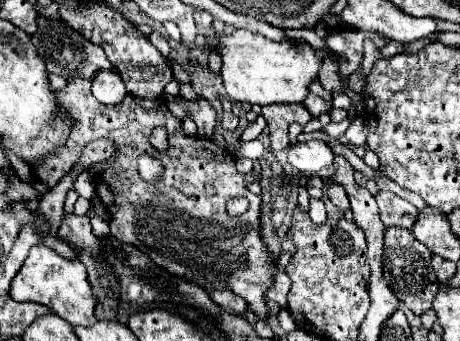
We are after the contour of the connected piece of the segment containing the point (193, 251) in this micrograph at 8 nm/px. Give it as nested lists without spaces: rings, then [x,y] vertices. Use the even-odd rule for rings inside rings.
[[[70,78],[68,84],[56,92],[56,102],[60,104],[62,112],[66,112],[70,116],[70,120],[74,122],[74,128],[72,128],[70,136],[66,138],[62,152],[54,152],[54,156],[46,156],[46,160],[42,160],[42,164],[30,164],[32,174],[38,180],[42,180],[44,184],[48,184],[50,188],[54,188],[66,174],[70,174],[78,166],[80,154],[88,142],[92,142],[96,138],[112,140],[116,146],[116,152],[112,154],[114,162],[100,162],[100,172],[96,174],[96,180],[94,180],[96,194],[98,194],[100,202],[106,206],[106,210],[110,212],[108,224],[112,228],[112,236],[126,244],[134,244],[140,252],[146,252],[150,256],[150,260],[154,260],[154,264],[158,264],[172,276],[190,280],[192,284],[202,284],[202,288],[206,288],[208,292],[222,290],[222,288],[232,290],[236,296],[240,296],[248,302],[250,310],[256,314],[258,320],[268,322],[266,292],[274,284],[274,276],[278,272],[278,260],[272,258],[272,252],[268,250],[268,246],[264,244],[264,240],[260,236],[262,198],[248,190],[250,182],[258,182],[262,178],[260,172],[258,174],[256,172],[240,174],[236,170],[234,156],[226,148],[214,144],[208,138],[186,136],[182,132],[182,124],[170,114],[170,110],[166,108],[166,100],[162,100],[162,98],[142,100],[138,96],[126,94],[126,98],[120,104],[106,106],[92,96],[90,80]],[[156,126],[164,126],[168,130],[170,148],[168,148],[168,152],[164,152],[164,156],[158,156],[160,164],[164,166],[162,176],[156,182],[146,182],[138,172],[138,158],[142,154],[154,156],[156,150],[150,146],[148,138]],[[232,196],[244,196],[250,200],[250,208],[238,218],[232,218],[226,214],[226,202]]]

